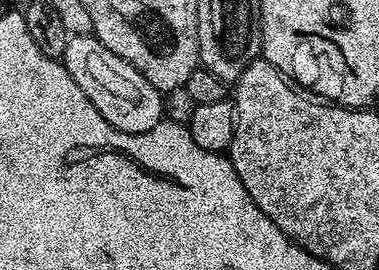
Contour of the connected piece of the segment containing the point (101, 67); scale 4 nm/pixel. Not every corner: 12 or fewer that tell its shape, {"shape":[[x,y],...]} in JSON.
{"shape":[[90,34],[63,63],[121,132],[161,123],[163,96]]}

